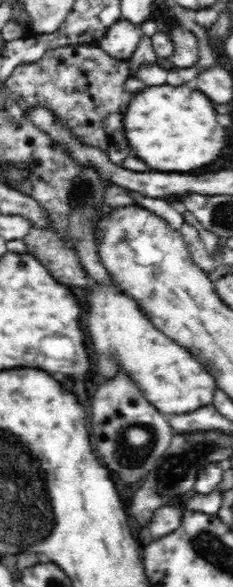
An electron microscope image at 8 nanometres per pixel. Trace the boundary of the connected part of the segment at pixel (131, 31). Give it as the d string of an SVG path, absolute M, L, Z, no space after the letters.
M120 19L116 21L96 42L104 53L119 60L129 60L140 42L140 30L133 22Z

